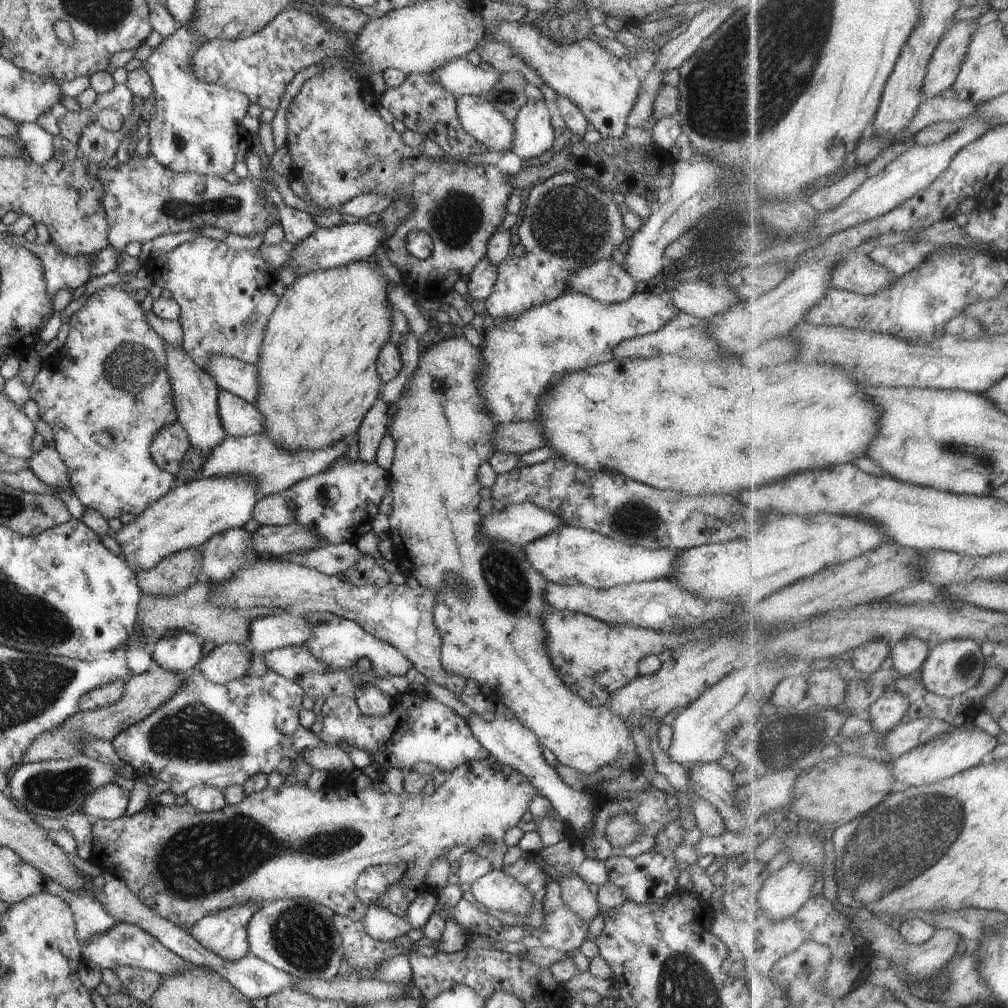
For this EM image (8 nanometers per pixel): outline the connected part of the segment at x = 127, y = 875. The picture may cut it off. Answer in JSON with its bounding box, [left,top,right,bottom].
[90,755,539,931]

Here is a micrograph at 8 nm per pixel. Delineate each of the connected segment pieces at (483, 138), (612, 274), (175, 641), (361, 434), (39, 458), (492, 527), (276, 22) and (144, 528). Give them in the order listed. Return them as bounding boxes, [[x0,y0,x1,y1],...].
[[457,95,513,151],[567,259,640,303],[150,633,202,674],[355,396,389,463],[28,444,70,492],[481,502,566,547],[189,7,348,111],[116,477,258,573]]

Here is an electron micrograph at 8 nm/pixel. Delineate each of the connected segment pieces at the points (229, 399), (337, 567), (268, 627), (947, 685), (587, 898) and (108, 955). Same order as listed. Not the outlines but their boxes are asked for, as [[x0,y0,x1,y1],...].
[[217,391,264,436],[276,542,363,576],[244,611,312,677],[919,639,988,698],[559,874,598,921],[82,921,194,975]]

